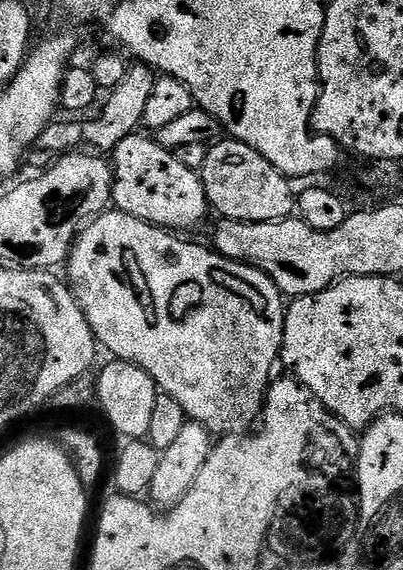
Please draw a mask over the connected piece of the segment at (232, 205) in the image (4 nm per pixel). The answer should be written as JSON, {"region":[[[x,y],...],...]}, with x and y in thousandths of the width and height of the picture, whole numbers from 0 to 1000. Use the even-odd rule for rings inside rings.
{"region":[[[551,242],[514,265],[496,304],[524,367],[553,386],[675,389],[712,384],[734,365],[734,330],[665,277],[635,270],[625,256],[578,242]]]}

